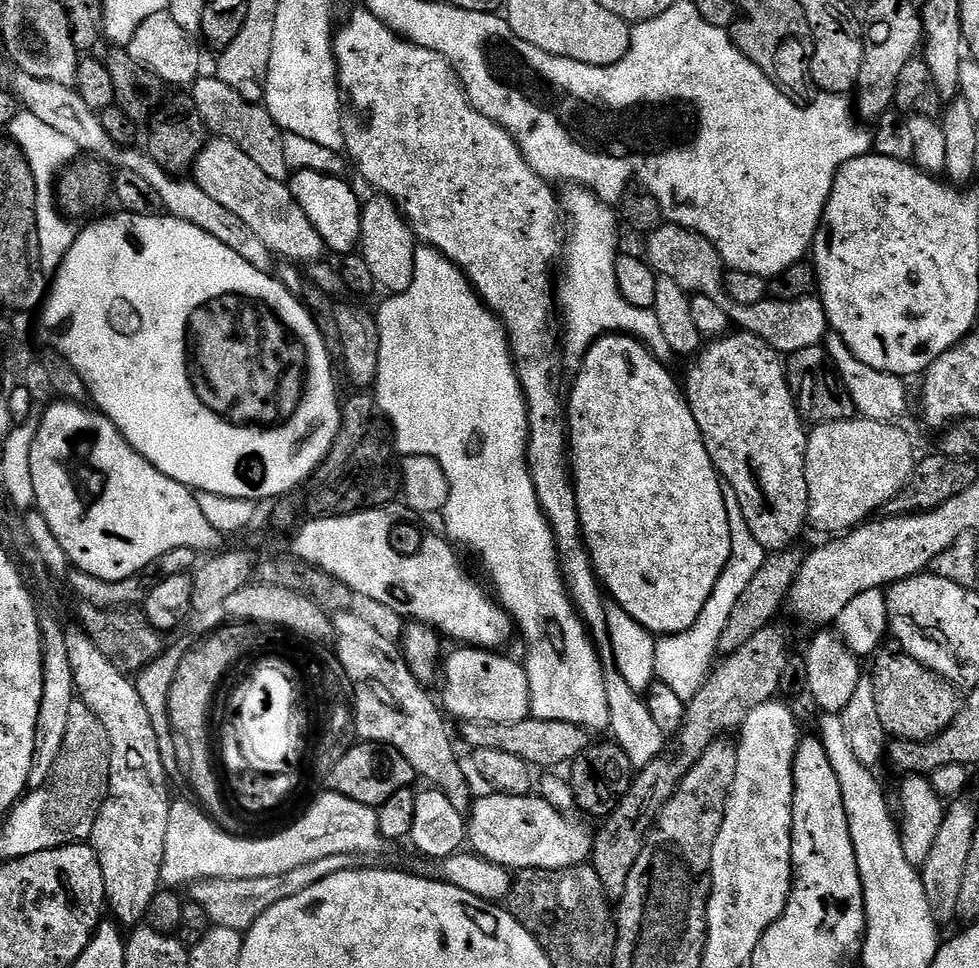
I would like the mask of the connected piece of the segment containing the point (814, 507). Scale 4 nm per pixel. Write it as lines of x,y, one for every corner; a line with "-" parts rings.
857,418
854,420
831,420
828,424
817,424
808,432
808,449
806,450
806,486
808,487
808,519
811,527
821,528
824,532
832,532
828,534
843,534
867,521
869,518
875,517
876,512
887,509
888,504
893,498
903,490
904,485
912,477
914,467
914,459
912,460
912,440
903,432
902,429
896,428
895,423
883,424
877,420
865,420

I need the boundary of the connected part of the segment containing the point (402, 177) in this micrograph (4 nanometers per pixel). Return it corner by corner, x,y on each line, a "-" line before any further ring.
367,7
360,9
348,20
344,29
335,33
332,41
332,50
336,58
338,79
341,93
346,94
346,100
352,103
360,124
345,123
344,147
349,161
360,171
360,176
381,196
387,196
395,202
397,208
404,213
404,219
416,234
417,241
423,242
429,248
437,248
446,258
450,258
464,272
464,277
472,284
472,289
480,295
485,306
495,314
497,320
504,325
508,331
508,346
512,350
512,363
516,365
516,376
520,380
520,388
524,391
524,401
528,407
528,469
534,482
534,490
538,494
540,509
548,520
550,530
554,534
556,543
556,557
560,563
560,577
564,580
564,587
568,590
568,596
581,620
584,621
595,645
600,658
601,665
608,666
613,663
612,642
608,634
608,614
606,611
606,598
602,593
602,585
596,578
596,571
592,569
592,559
588,553
588,547
584,544
584,533
580,530
580,519
578,518
578,502
576,501
576,486
572,483
570,471
570,449
566,435
566,408
562,403
562,392
556,389
556,367
560,364
559,352
562,352
562,324
558,319
558,301
554,295
554,272
552,276
552,263
561,259
566,243
566,220
562,215
562,200
555,192
553,185
544,180
526,162
522,150
516,145
516,139
502,126
498,126
490,118
486,118
472,105
471,100
464,94
464,85
460,83
460,75
450,66
442,54
434,50
426,50
422,46
412,43
411,40
399,36
393,28
388,28
386,22
382,22

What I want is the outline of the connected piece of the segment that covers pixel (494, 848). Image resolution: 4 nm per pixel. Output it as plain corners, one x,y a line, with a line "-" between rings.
493,794
481,800
473,799
466,816
466,840
476,855
509,870
572,868
591,857
594,840
590,832
588,836
586,829
571,824
568,819
538,794

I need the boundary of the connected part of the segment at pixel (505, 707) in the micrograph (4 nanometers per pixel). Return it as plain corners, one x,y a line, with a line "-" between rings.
460,646
457,652
447,653
442,664
442,680
444,676
444,700
442,708
449,717
457,716
457,721
467,722
522,722
529,719
532,707
530,706
530,682
523,663
511,660
508,656
500,656
499,651
486,648

